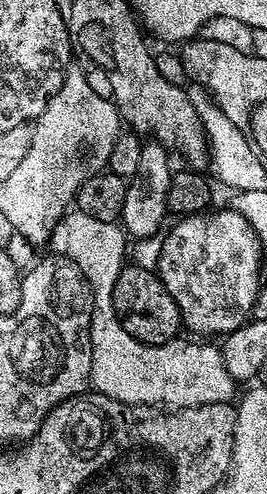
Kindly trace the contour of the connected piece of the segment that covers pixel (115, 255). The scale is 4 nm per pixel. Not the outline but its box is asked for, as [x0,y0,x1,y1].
[49,212,237,410]

